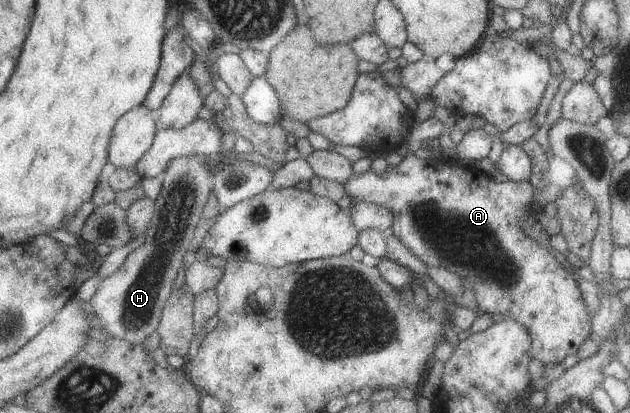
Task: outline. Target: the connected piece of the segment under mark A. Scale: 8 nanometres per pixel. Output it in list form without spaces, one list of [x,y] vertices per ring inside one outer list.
[[[412,150],[396,166],[388,166],[387,171],[383,175],[378,175],[374,171],[369,170],[364,174],[353,174],[352,180],[346,184],[347,191],[350,197],[360,202],[369,202],[380,206],[386,206],[394,215],[392,233],[398,237],[425,265],[441,266],[456,273],[463,281],[466,281],[469,290],[475,292],[477,305],[488,314],[502,313],[506,318],[513,318],[522,323],[531,336],[531,351],[529,352],[533,359],[541,361],[543,364],[560,364],[567,356],[577,355],[580,347],[587,341],[591,333],[591,316],[583,299],[582,291],[579,289],[579,284],[575,277],[566,271],[555,257],[551,255],[546,248],[536,244],[532,239],[529,239],[520,230],[521,217],[526,214],[534,214],[536,209],[531,209],[530,204],[533,203],[533,195],[535,187],[530,181],[514,182],[511,180],[504,183],[496,183],[484,171],[481,171],[475,163],[464,165],[458,157],[448,159],[438,157],[435,159],[419,159],[412,154]]]

